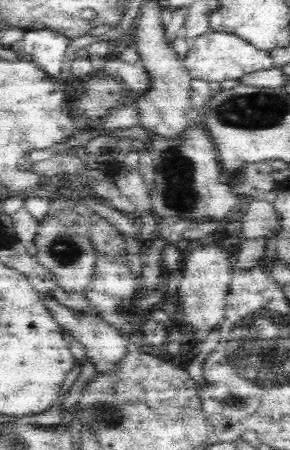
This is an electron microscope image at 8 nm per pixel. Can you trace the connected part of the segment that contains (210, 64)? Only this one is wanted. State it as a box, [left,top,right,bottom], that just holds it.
[184,30,274,82]

